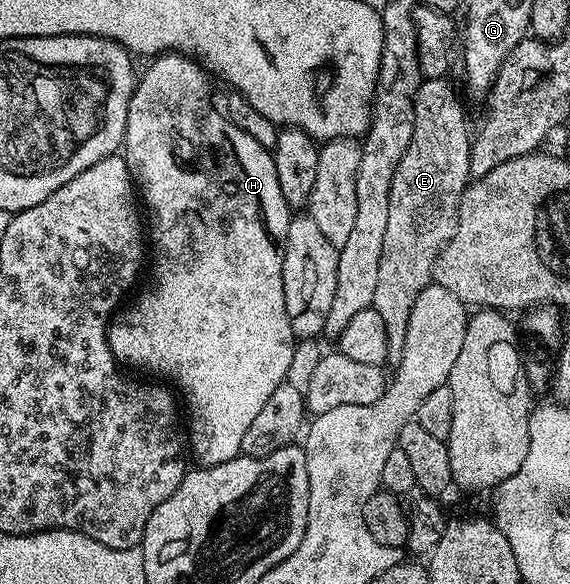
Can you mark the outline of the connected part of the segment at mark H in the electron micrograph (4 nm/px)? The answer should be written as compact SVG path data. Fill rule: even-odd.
M164 53L152 58L147 72L138 76L135 91L129 101L127 124L123 134L121 154L127 160L131 170L138 198L145 208L145 215L151 218L149 223L149 271L151 276L143 287L143 292L122 309L116 310L107 325L107 340L115 362L120 365L128 363L131 367L140 367L143 371L152 371L160 380L172 379L179 386L178 394L188 399L187 407L191 410L191 435L189 431L189 451L195 454L199 467L221 465L225 461L238 459L241 454L241 441L245 438L250 423L265 405L265 400L272 395L273 389L288 378L291 362L295 359L297 340L289 325L289 313L285 313L285 285L283 284L283 243L287 240L287 230L293 218L293 209L281 193L277 181L274 154L268 148L257 145L249 133L237 129L215 108L213 102L212 76L192 56L182 53Z

